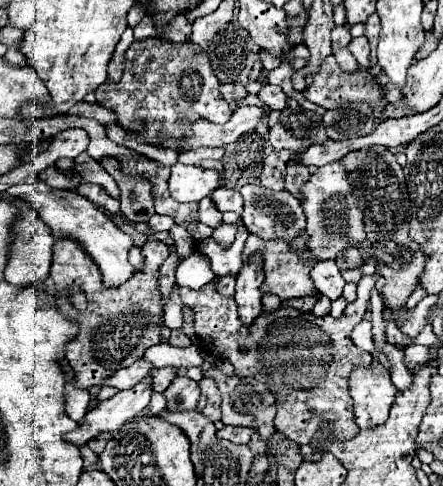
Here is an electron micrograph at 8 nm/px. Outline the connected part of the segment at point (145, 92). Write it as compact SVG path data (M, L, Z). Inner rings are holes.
M144 39L144 41L134 41L128 51L124 53L124 71L122 71L122 79L118 83L112 83L110 79L106 79L94 93L96 93L96 101L106 107L112 109L118 117L118 123L124 129L132 129L132 131L140 131L140 135L144 137L146 143L156 143L156 137L160 137L160 133L166 133L168 137L186 137L190 135L190 123L196 119L208 119L212 123L226 123L232 115L230 105L224 101L224 97L218 91L218 79L214 77L214 71L210 69L210 57L206 55L206 51L196 45L196 43L172 43L168 39Z

